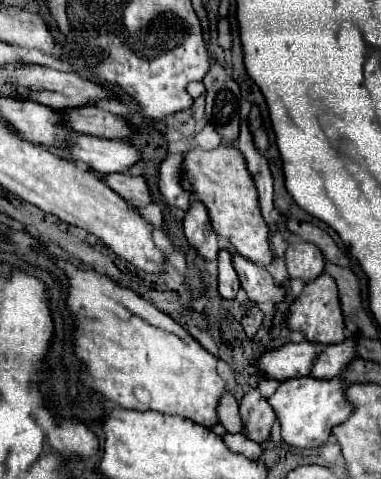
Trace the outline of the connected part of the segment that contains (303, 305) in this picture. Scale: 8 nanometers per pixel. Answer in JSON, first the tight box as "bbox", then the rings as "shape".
{"bbox":[288,272,346,346],"shape":[[[324,272],[316,280],[306,284],[302,294],[290,306],[288,326],[290,326],[290,330],[302,332],[306,336],[306,340],[316,342],[316,344],[324,344],[324,346],[338,344],[346,338],[344,318],[342,318],[342,308],[340,308],[340,302],[338,302],[338,288],[334,286],[334,278],[328,278],[328,274]]]}

